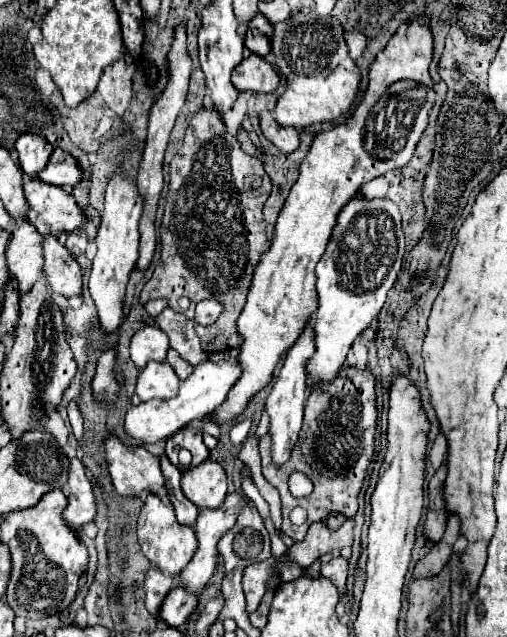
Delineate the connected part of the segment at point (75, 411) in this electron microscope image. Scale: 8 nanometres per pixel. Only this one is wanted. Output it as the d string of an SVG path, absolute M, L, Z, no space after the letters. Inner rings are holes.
M75 401L67 407L67 411L69 411L69 423L71 423L71 429L73 429L73 433L75 433L75 439L81 443L81 441L83 441L83 435L85 435L81 411L79 411L79 407L77 407Z

